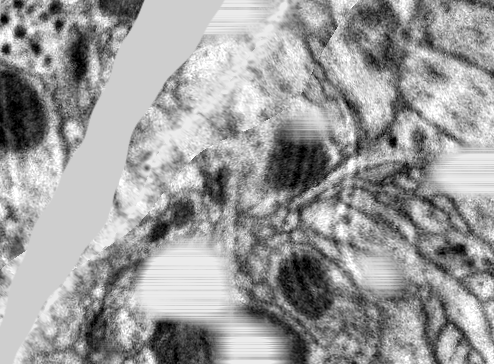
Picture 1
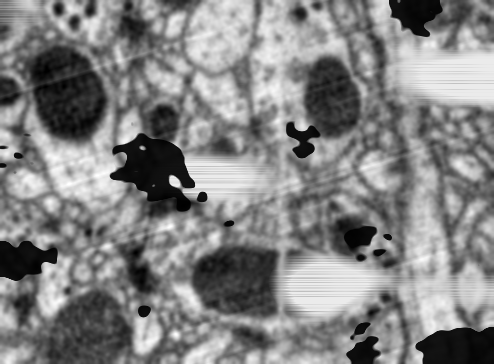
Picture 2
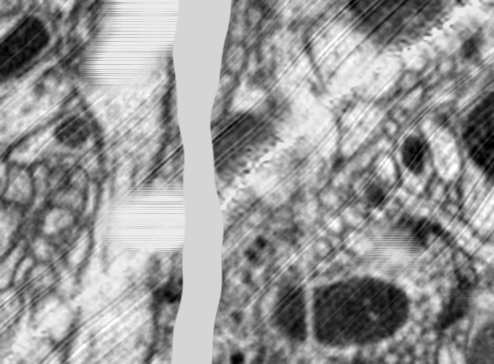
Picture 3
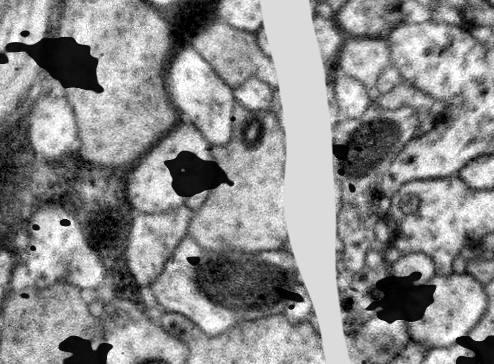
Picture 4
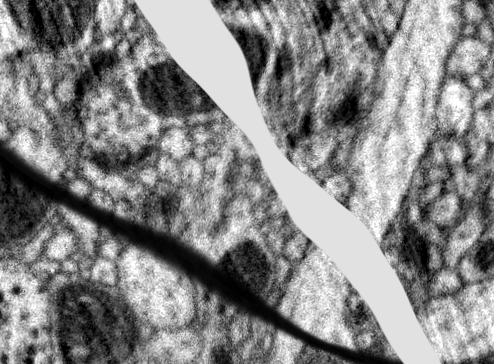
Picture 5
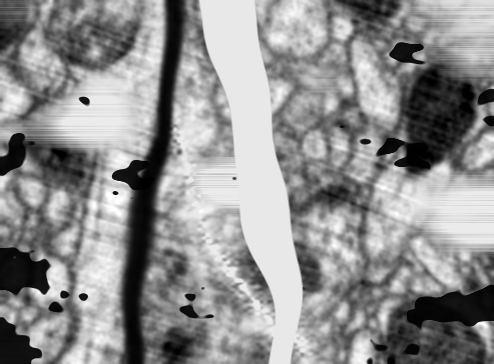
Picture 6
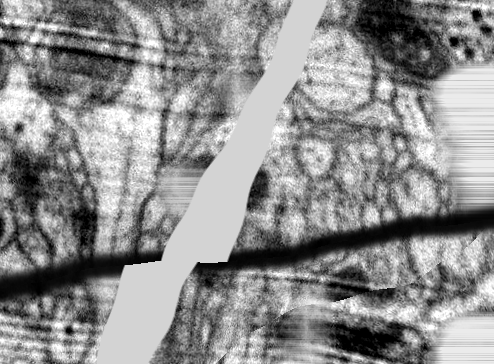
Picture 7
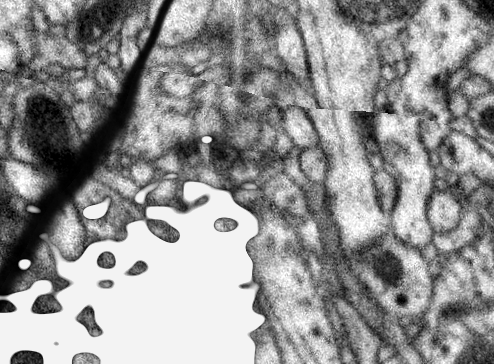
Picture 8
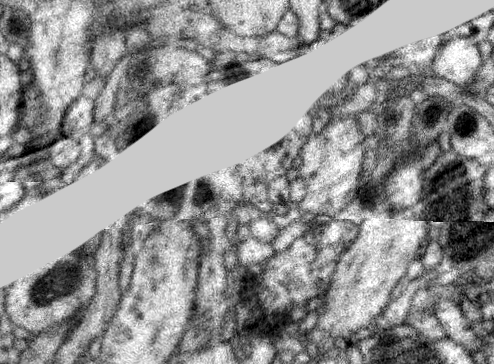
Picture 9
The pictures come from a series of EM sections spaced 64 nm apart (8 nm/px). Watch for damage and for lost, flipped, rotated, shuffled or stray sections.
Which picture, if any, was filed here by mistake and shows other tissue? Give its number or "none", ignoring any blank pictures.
4

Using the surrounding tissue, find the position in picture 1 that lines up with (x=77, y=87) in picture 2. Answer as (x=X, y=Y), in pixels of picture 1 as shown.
(x=25, y=113)

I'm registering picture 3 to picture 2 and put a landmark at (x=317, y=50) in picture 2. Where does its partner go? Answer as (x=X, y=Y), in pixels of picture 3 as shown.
(x=256, y=96)

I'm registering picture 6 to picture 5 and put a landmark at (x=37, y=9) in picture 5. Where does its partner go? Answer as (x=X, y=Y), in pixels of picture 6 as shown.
(x=441, y=328)

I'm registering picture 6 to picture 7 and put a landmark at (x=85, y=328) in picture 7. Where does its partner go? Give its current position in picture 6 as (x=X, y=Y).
(x=72, y=333)

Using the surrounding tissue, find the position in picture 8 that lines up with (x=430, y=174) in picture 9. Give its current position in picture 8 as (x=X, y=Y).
(x=7, y=174)

